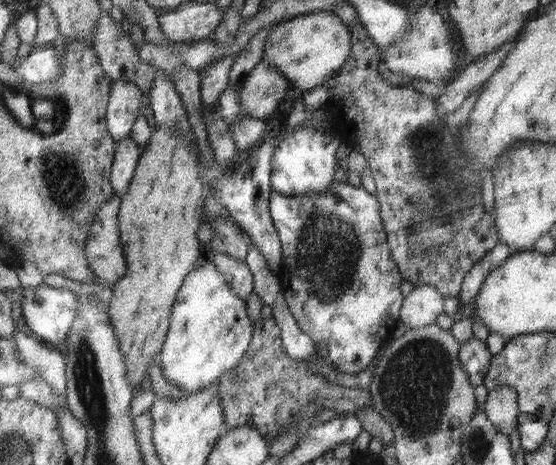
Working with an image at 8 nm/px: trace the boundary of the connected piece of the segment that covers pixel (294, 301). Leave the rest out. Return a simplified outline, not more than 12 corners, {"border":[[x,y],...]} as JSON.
{"border":[[273,190],[290,311],[337,371],[401,325],[373,191]]}

